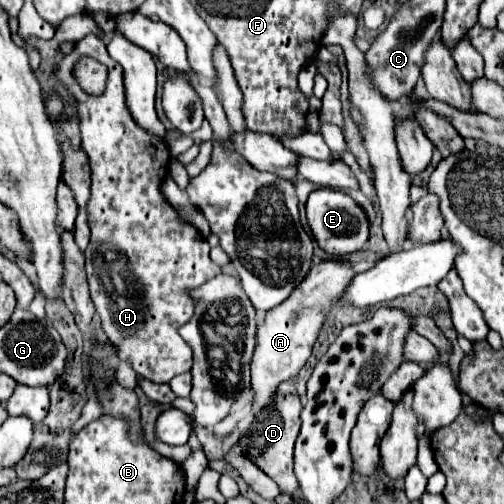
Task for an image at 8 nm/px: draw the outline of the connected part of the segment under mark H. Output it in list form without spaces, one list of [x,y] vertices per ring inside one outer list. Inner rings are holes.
[[[88,34],[76,48],[64,56],[56,64],[56,78],[68,88],[68,92],[76,98],[78,120],[80,120],[80,138],[82,148],[88,154],[90,164],[90,200],[88,200],[88,226],[90,226],[90,242],[86,248],[86,274],[94,300],[96,314],[100,318],[102,330],[108,340],[116,344],[118,358],[128,358],[132,368],[140,378],[148,378],[154,382],[168,382],[170,378],[188,372],[192,368],[192,350],[184,344],[178,328],[192,318],[192,298],[188,296],[190,288],[198,288],[208,282],[216,274],[220,274],[220,266],[214,264],[208,256],[210,246],[206,238],[188,222],[184,222],[174,206],[162,194],[162,182],[168,174],[170,152],[164,138],[152,136],[144,132],[134,120],[126,106],[124,98],[123,69],[112,60],[106,52],[106,42]],[[78,56],[92,56],[108,66],[108,84],[102,96],[94,98],[82,92],[72,76],[72,66]]]

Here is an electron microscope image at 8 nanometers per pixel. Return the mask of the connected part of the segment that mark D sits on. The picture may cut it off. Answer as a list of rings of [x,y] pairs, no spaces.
[[[278,394],[276,402],[260,412],[252,422],[244,448],[248,458],[280,486],[280,492],[286,492],[294,498],[298,498],[298,480],[294,476],[294,442],[300,432],[300,410],[302,404],[296,394]]]

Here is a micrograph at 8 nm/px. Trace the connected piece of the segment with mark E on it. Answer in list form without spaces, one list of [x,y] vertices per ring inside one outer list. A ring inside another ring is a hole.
[[[328,188],[314,190],[306,202],[306,218],[308,218],[308,226],[312,230],[314,240],[328,254],[348,256],[364,248],[368,240],[368,218],[364,210],[348,194],[340,190],[328,190]]]

